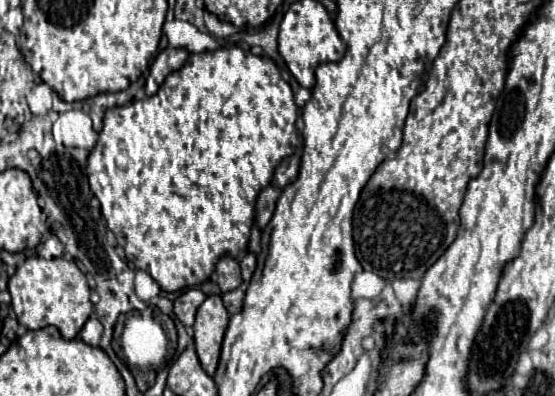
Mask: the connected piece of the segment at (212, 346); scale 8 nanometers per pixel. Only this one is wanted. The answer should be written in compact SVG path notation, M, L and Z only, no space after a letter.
M209 295L197 309L195 315L195 345L197 355L201 361L201 367L213 375L219 363L221 353L221 341L225 335L229 323L229 313L223 307L223 301L219 295Z

